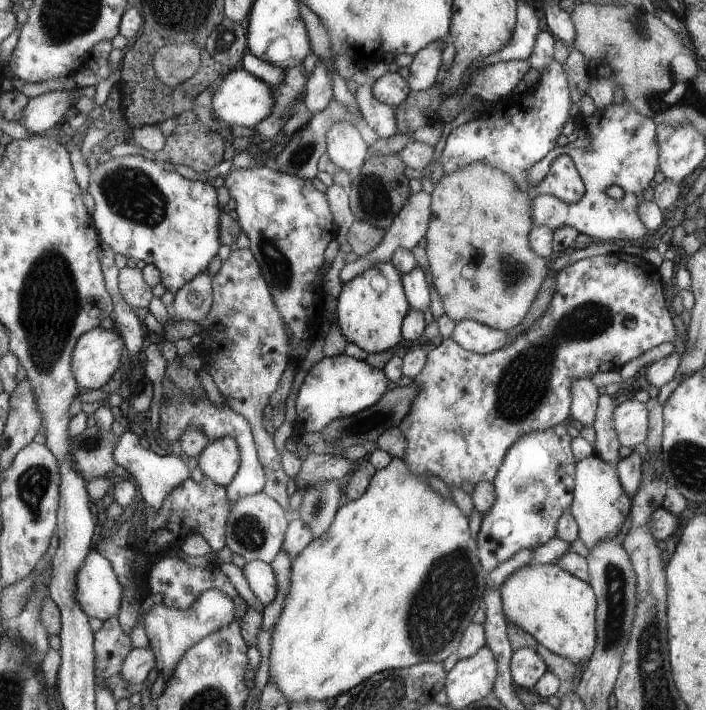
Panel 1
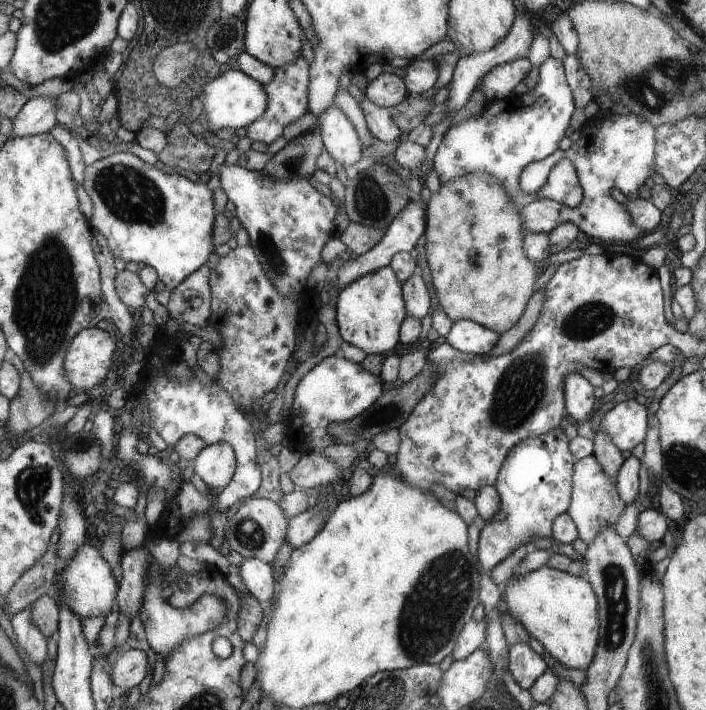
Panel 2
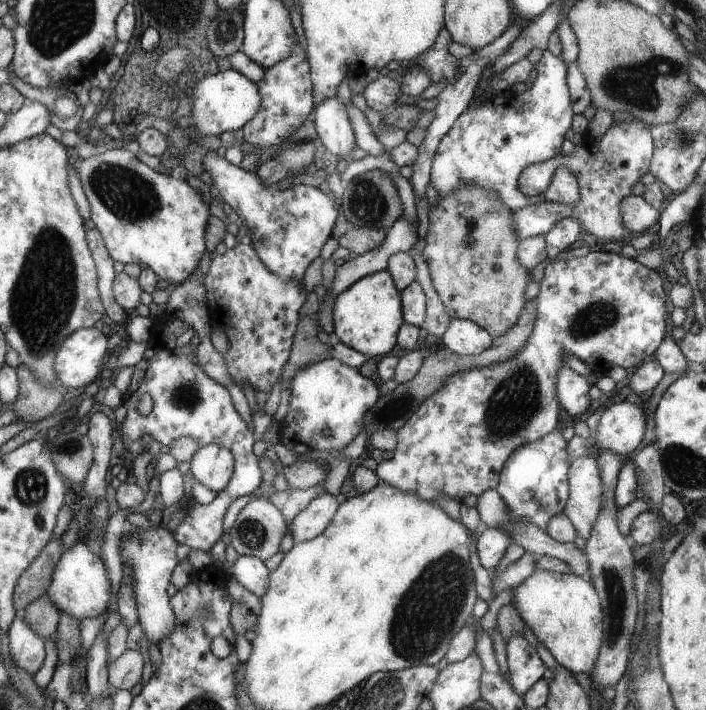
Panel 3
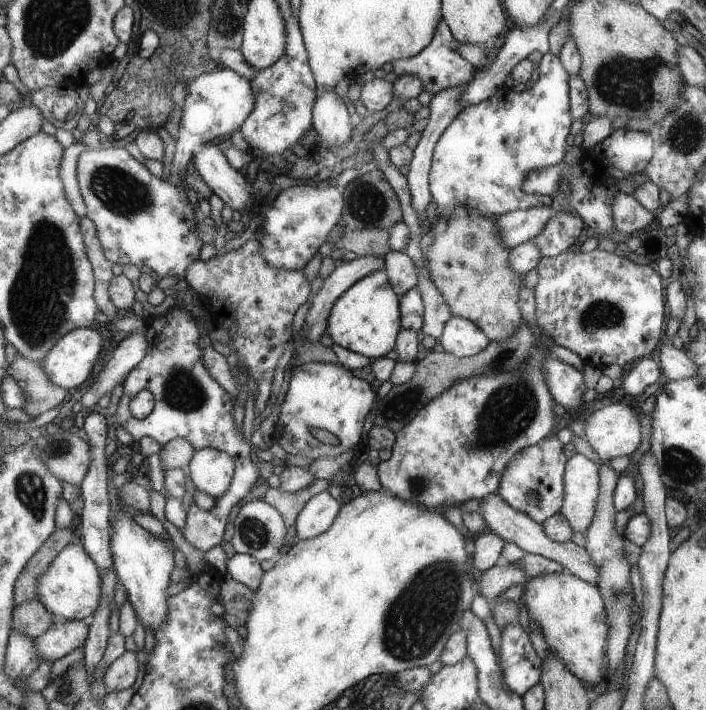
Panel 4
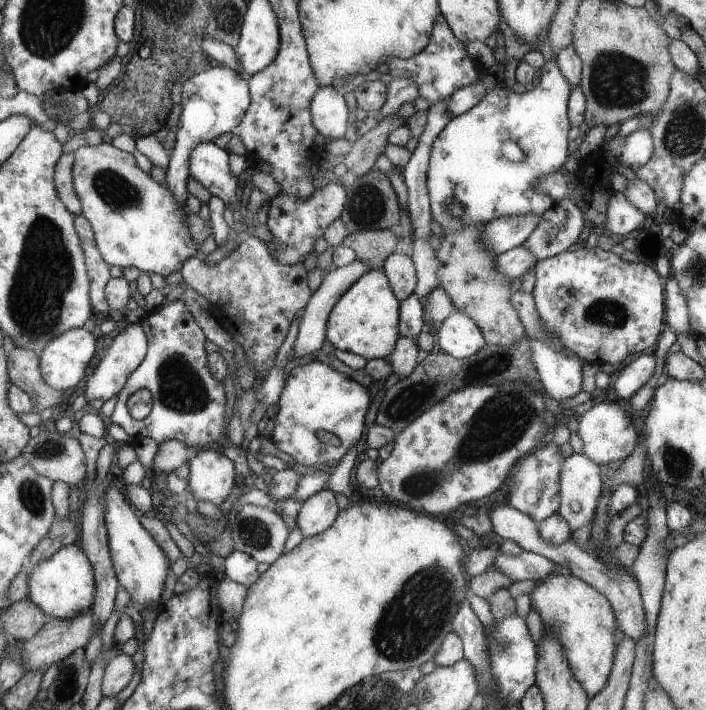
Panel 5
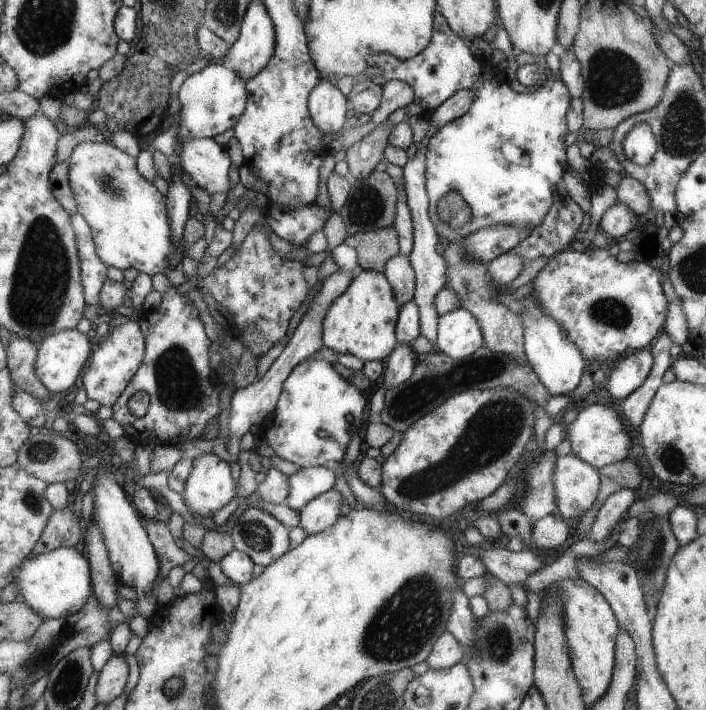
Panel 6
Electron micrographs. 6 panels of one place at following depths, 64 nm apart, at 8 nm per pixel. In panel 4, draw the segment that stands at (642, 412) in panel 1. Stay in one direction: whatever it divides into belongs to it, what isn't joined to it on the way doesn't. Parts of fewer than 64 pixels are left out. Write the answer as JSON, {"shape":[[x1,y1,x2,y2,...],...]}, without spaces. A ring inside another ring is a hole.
{"shape":[[611,403,584,421,585,440,602,462,636,451,641,442,639,422,629,404]]}

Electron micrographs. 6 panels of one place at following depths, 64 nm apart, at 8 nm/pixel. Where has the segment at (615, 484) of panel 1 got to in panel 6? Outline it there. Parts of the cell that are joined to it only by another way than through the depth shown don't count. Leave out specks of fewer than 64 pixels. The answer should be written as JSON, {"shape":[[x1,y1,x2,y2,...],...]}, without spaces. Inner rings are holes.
{"shape":[[575,454,559,455,552,475,556,512,563,519,590,510,599,488,598,470]]}

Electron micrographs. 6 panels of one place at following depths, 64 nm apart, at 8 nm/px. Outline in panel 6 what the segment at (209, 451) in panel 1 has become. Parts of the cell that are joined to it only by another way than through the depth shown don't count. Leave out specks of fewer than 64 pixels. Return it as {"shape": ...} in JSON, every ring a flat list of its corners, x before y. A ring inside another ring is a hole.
{"shape":[[201,454,199,458,193,460,181,496,189,512,203,518,212,518,217,510,235,497,235,488,235,467,220,460,215,454]]}

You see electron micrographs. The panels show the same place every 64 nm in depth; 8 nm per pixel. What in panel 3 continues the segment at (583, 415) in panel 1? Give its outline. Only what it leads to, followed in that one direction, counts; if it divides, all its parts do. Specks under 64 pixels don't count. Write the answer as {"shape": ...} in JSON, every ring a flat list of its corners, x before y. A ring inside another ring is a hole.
{"shape":[[567,366,556,370,556,395,569,416,581,416,587,410,589,384]]}

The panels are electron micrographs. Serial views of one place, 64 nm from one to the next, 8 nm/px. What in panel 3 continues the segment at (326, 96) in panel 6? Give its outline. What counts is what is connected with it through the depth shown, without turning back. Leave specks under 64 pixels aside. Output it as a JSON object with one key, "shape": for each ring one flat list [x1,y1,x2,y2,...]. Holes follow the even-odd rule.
{"shape":[[337,97,325,99,311,112,311,119,315,124,318,144,335,154,338,160,351,161,349,152,353,150,354,137,341,100]]}

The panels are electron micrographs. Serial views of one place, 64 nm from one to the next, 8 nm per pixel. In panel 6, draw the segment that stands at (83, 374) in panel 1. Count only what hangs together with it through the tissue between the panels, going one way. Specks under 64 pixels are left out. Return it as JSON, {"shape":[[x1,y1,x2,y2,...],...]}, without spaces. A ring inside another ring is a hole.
{"shape":[[73,329,59,330,56,334,49,334,36,344,36,362,33,362,37,379,41,386,50,393,58,394,76,385,77,374,81,374,83,364,87,362,91,353,91,342,85,334]]}

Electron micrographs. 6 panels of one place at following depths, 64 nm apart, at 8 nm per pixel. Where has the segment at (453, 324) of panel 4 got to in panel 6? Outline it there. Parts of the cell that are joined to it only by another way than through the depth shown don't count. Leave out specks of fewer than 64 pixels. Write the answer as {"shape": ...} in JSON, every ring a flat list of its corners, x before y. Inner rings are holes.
{"shape":[[459,307,438,317,435,351,461,359,471,356,483,345,480,324,469,310]]}

